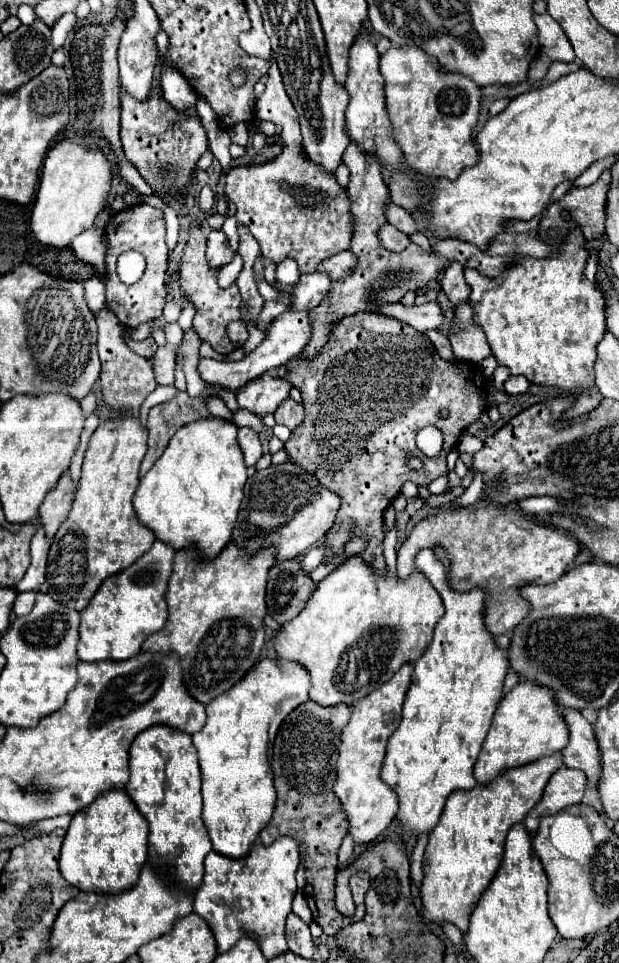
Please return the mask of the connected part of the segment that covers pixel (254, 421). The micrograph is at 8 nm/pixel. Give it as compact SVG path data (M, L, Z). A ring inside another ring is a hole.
M239 409L239 411L237 411L237 413L233 413L233 415L235 415L235 419L239 419L239 421L241 421L241 425L243 425L243 427L255 427L259 435L265 431L265 425L263 425L263 421L261 421L259 417L251 415L249 411L245 413L243 409Z

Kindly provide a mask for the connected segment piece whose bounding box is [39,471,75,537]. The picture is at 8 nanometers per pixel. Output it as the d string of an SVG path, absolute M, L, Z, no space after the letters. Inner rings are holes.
M65 471L39 509L39 521L43 523L47 537L53 537L59 525L63 523L63 519L67 519L67 511L71 511L73 495L75 495L75 483L71 481L69 471Z

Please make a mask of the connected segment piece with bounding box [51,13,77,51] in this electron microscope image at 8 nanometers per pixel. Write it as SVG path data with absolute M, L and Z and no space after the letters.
M67 13L67 15L63 15L63 17L53 25L51 45L53 45L55 51L61 49L61 45L63 45L65 39L67 39L67 33L69 33L71 29L75 29L75 27L77 27L77 17L75 17L75 13Z

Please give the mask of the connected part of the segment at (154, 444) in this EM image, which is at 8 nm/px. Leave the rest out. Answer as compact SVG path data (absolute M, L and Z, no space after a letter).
M215 385L211 393L203 393L199 397L189 397L187 391L181 391L171 401L161 403L149 411L149 421L147 421L149 439L147 439L147 455L141 463L141 477L163 455L165 447L169 445L171 437L179 427L187 425L187 421L191 419L211 417L207 409L207 399L215 397L217 389L219 387Z

